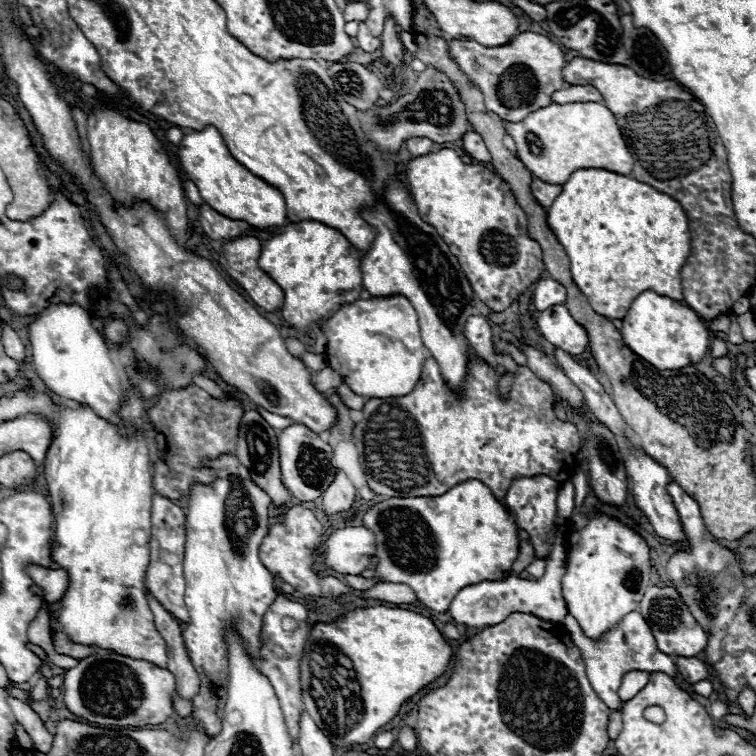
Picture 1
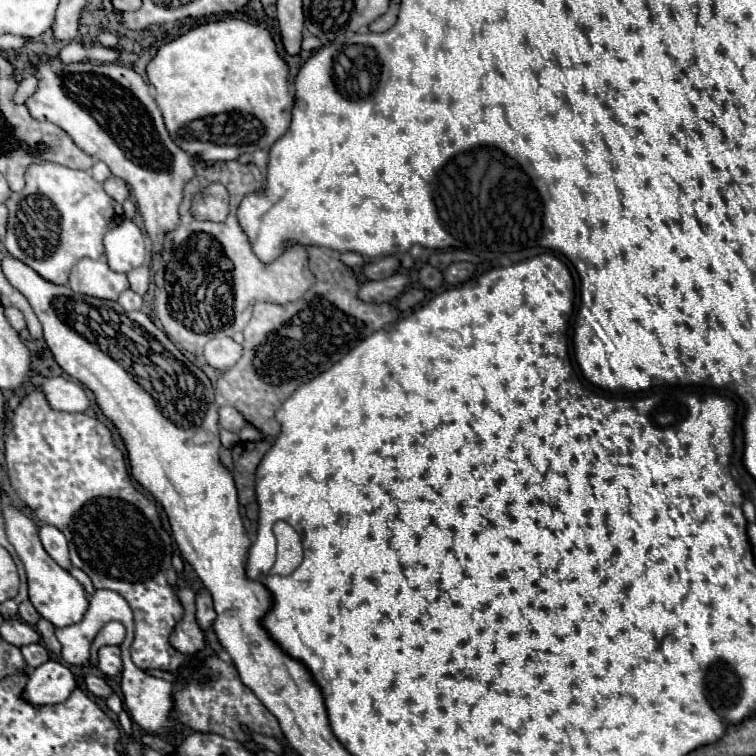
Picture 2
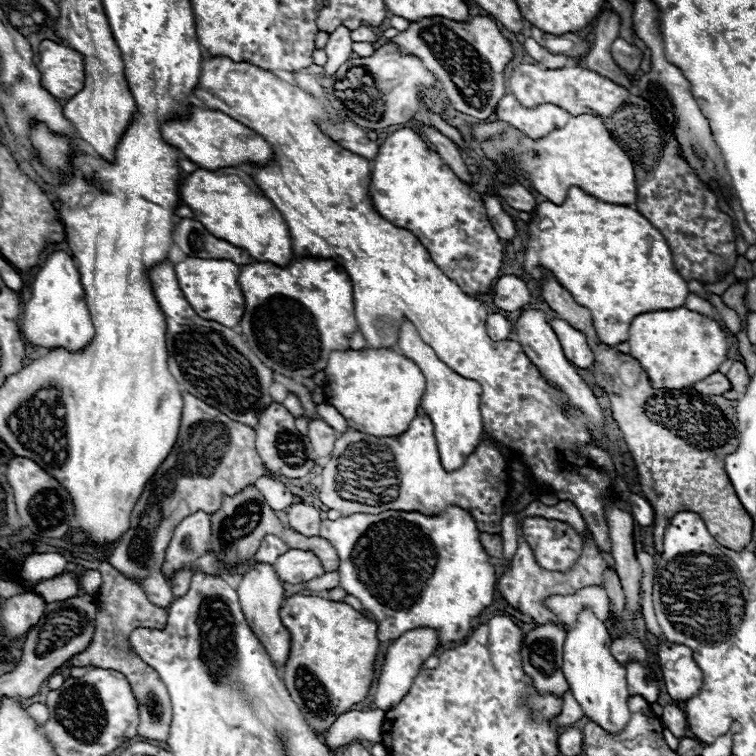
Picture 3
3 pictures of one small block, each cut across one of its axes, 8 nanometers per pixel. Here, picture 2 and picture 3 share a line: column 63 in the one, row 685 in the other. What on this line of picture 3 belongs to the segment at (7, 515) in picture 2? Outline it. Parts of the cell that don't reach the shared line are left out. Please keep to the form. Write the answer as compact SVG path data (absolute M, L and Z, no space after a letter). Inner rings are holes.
M584 610L578 616L576 626L568 628L562 650L562 674L584 716L604 728L604 732L620 734L630 720L630 694L626 688L626 668L614 660L614 656L610 654L610 644L612 636L606 624L600 622L590 610Z

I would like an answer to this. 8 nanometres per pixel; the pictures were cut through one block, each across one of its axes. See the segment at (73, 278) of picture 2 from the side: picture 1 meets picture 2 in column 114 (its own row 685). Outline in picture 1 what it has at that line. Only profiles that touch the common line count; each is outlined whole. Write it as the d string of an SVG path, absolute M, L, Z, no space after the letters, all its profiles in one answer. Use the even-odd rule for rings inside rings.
M296 652L292 658L268 658L262 664L262 672L268 676L284 712L284 720L288 724L290 736L298 738L298 722L302 712L302 696L300 696L300 656Z

